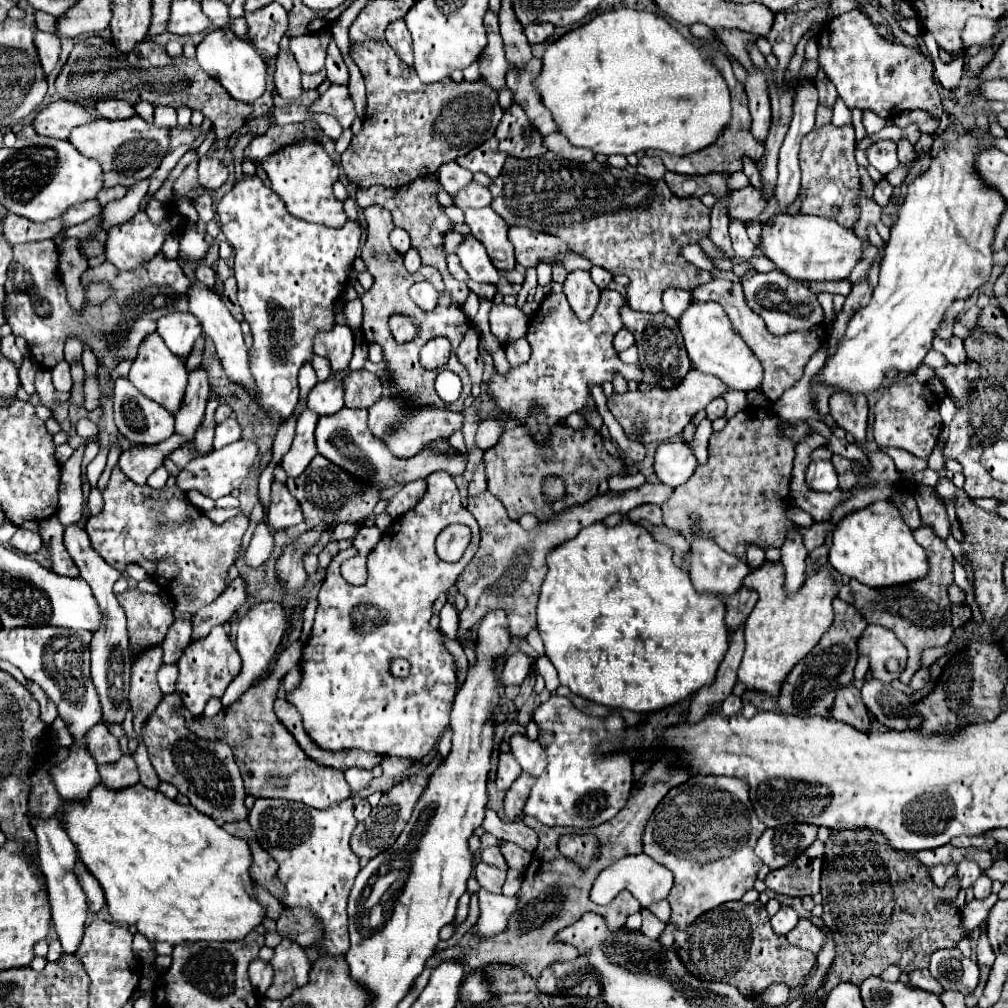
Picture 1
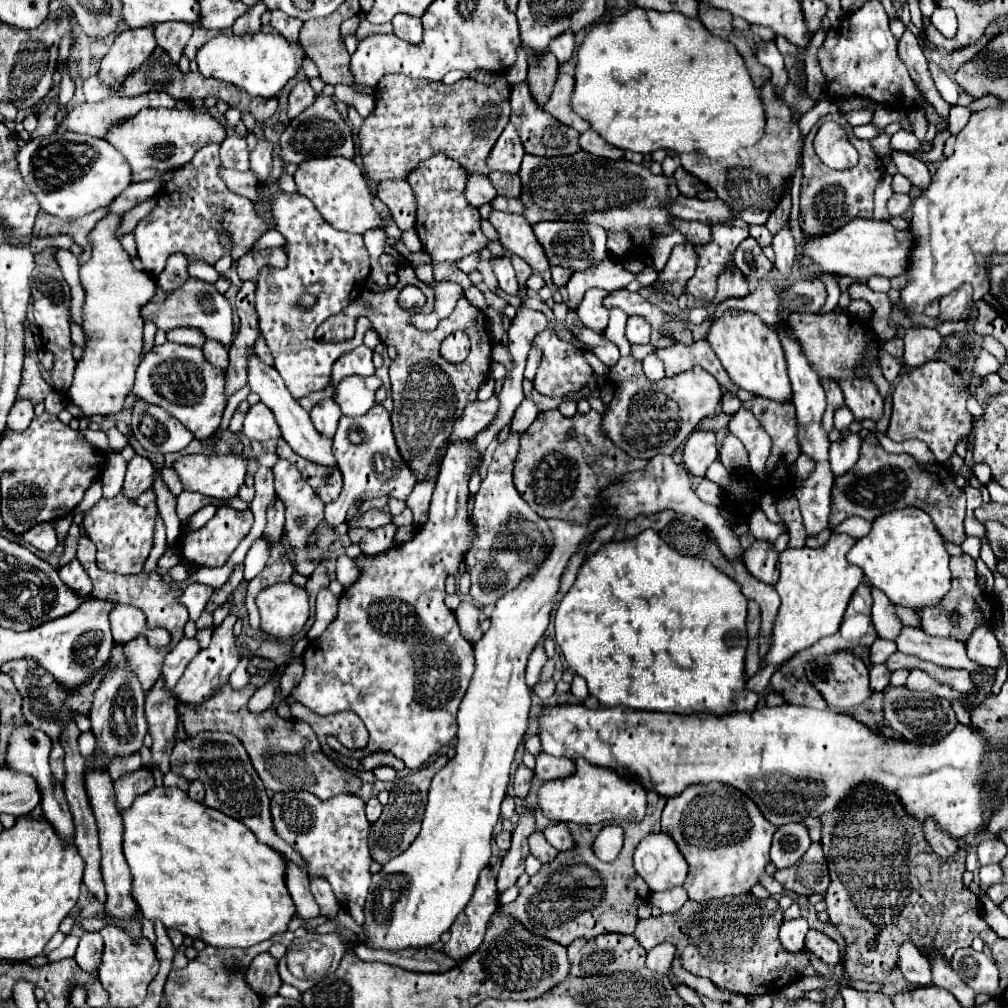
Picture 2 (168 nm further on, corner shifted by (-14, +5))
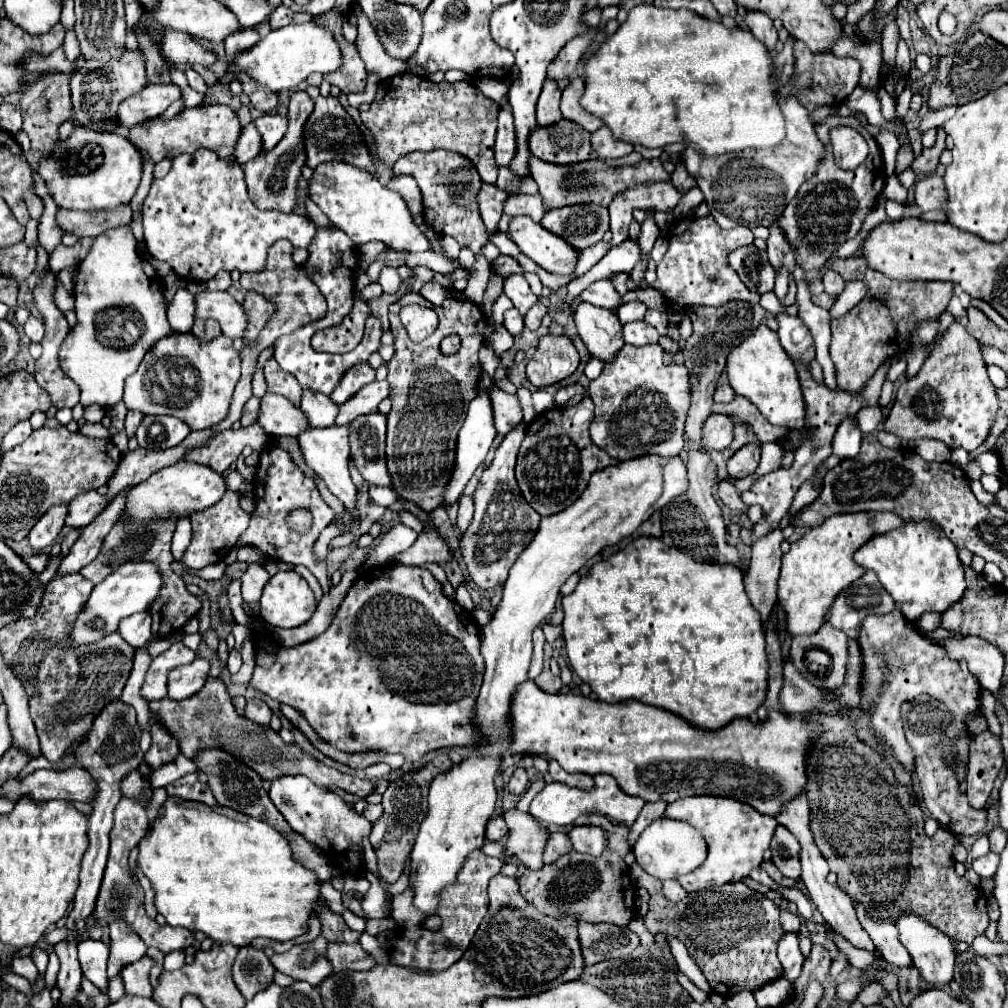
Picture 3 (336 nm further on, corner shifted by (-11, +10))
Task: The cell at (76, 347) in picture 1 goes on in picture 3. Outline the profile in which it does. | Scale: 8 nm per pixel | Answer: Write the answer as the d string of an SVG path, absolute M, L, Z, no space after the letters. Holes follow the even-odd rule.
M37 172L33 174L33 180L35 180L35 194L43 198L45 202L45 210L43 210L43 216L39 218L39 244L51 254L59 244L61 244L61 236L63 236L63 230L59 230L57 222L55 222L55 214L57 214L57 206L53 202L53 198L49 196L47 188L45 188L45 182L37 176Z

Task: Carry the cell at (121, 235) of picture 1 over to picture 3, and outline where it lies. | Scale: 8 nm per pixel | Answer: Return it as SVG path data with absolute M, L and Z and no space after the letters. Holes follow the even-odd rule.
M199 150L173 158L169 174L153 180L143 204L143 236L153 258L167 262L185 280L207 282L219 270L263 270L267 248L279 238L303 242L307 248L315 224L293 212L259 210L247 196L241 166L221 160L211 150Z

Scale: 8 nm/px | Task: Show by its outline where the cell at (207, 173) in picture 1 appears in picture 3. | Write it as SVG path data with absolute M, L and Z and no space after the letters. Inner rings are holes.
M253 122L249 126L245 126L239 134L239 140L235 144L235 160L239 164L245 164L249 160L253 160L261 150L261 138L259 132L255 130Z

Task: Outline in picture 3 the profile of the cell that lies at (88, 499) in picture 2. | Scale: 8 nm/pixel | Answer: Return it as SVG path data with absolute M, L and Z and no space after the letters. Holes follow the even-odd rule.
M60 504L54 505L39 518L39 522L31 528L27 540L29 544L35 548L35 550L43 550L47 546L51 546L57 536L61 534L61 528L65 524L65 518L67 518L68 509L67 505Z

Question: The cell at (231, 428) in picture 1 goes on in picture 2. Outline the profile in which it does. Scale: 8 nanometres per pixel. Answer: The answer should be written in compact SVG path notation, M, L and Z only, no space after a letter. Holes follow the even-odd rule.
M256 403L254 407L250 407L246 415L242 435L246 435L248 439L258 439L258 441L278 439L280 427L274 419L274 413L264 403Z

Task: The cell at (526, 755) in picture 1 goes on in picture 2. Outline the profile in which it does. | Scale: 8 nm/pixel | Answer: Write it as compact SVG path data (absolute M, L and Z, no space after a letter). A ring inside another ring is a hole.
M540 753L536 759L536 777L542 781L554 781L564 779L576 773L576 763L564 757L552 757L546 753Z

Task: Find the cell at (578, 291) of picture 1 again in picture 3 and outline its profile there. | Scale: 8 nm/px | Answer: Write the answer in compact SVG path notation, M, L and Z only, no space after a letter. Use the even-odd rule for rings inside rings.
M581 302L575 310L575 326L591 356L609 362L623 346L621 324L613 310L603 310Z

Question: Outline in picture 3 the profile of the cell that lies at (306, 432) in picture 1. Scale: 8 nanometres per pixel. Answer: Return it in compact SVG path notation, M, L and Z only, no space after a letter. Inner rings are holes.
M303 390L301 410L307 416L309 424L313 424L313 426L333 426L337 412L339 412L339 406L329 396L323 396L323 394L311 392L311 390Z

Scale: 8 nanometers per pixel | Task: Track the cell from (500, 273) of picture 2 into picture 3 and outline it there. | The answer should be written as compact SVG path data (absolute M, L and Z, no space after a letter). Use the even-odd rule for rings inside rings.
M509 274L509 276L505 276L503 294L511 298L513 306L515 306L521 314L525 314L525 312L539 300L539 298L531 292L531 288L529 288L527 280L523 278L523 274L519 274L519 276L517 276L517 274Z

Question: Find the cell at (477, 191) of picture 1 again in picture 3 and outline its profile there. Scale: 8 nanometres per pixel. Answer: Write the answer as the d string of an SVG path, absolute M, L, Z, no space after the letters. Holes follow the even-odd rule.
M513 194L507 198L507 204L503 204L503 214L507 214L507 216L525 214L525 216L533 218L535 222L539 222L543 218L545 210L543 210L543 202L537 194Z

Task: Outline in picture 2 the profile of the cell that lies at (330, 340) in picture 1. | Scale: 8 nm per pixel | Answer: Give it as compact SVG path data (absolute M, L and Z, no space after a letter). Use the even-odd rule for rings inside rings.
M360 345L358 349L354 349L354 353L348 353L346 357L340 357L334 363L334 371L332 371L332 397L336 397L336 385L350 375L362 375L362 377L370 377L374 375L374 365L372 365L372 351L366 345Z

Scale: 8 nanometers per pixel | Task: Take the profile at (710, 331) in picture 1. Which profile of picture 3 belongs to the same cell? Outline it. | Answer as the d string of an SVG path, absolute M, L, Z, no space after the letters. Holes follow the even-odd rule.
M761 324L739 348L731 350L731 356L727 356L727 378L731 388L751 400L763 416L775 424L775 426L785 426L785 428L803 428L805 420L805 402L797 378L797 370L791 364L789 356L779 344L777 332L769 330L765 324Z

